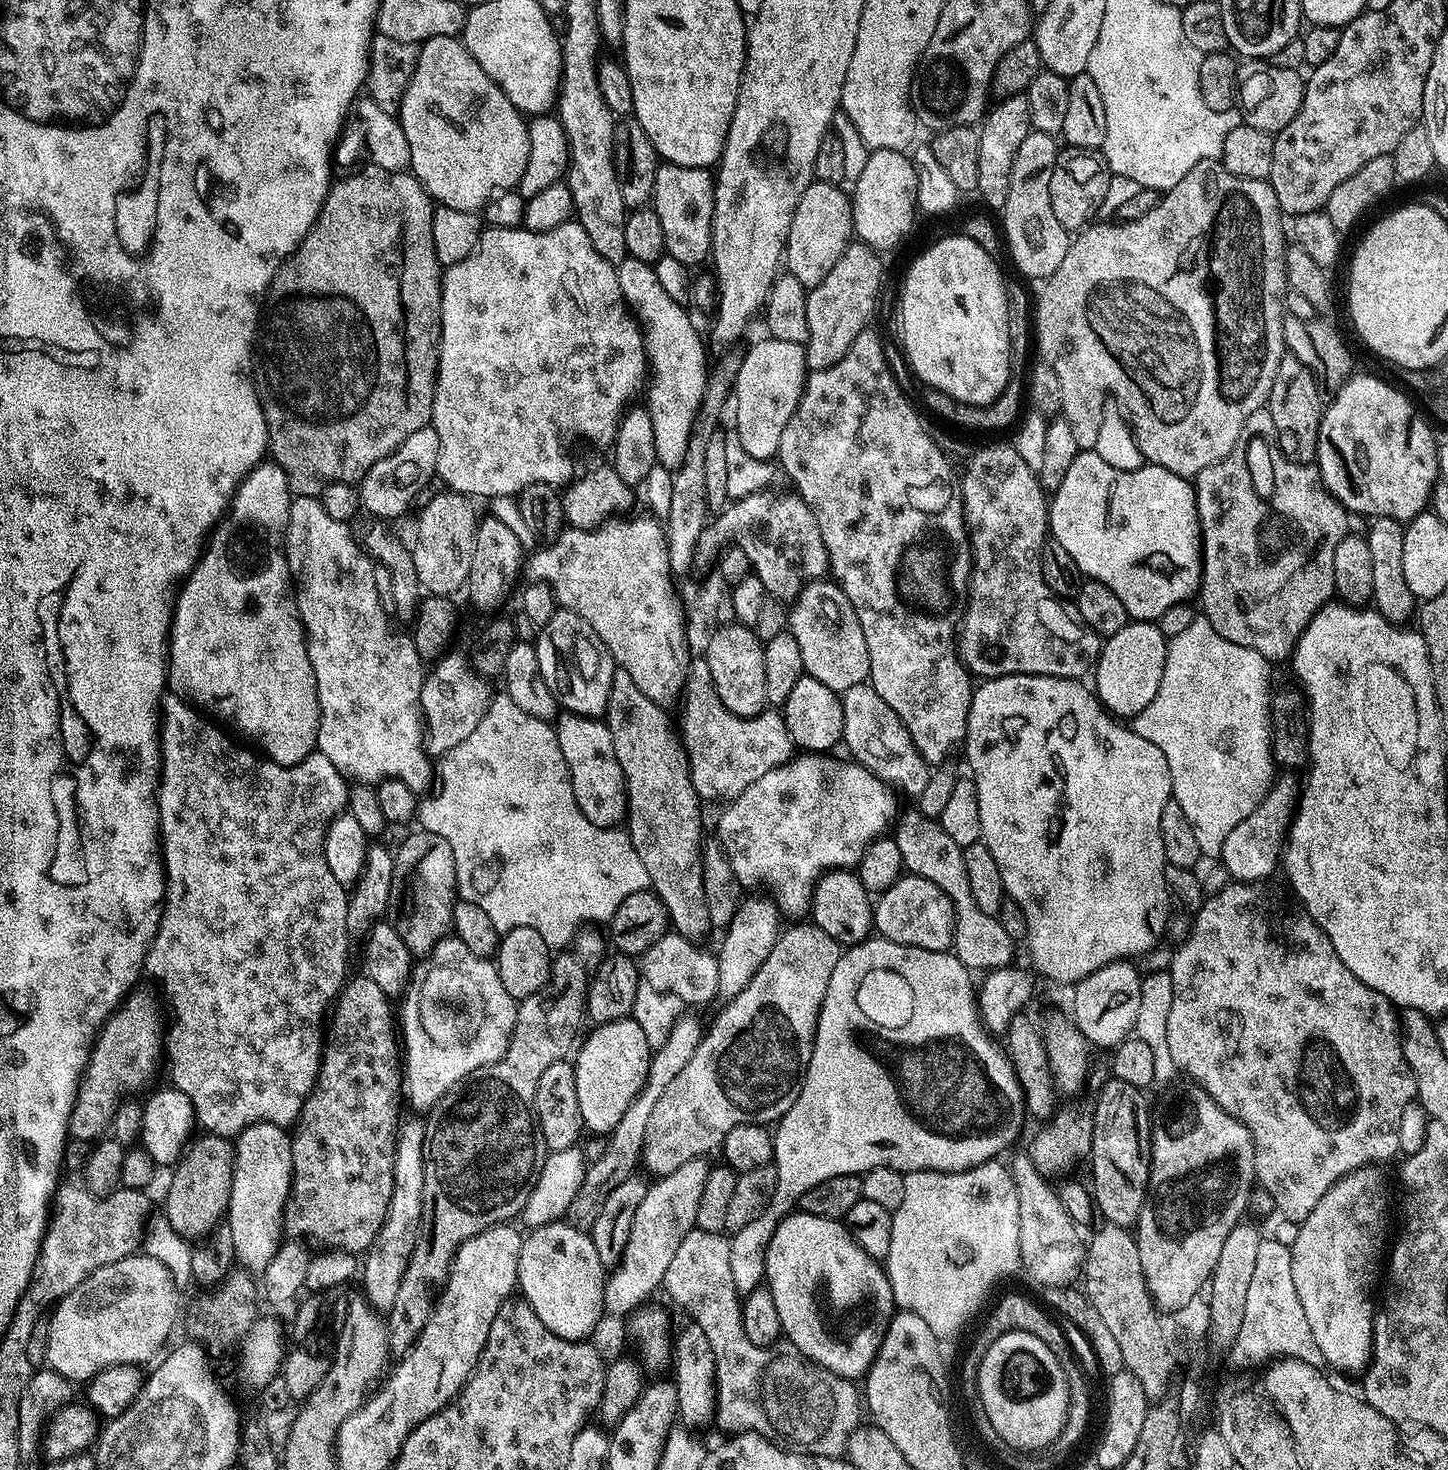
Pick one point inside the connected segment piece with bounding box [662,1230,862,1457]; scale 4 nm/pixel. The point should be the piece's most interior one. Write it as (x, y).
(776, 1392)

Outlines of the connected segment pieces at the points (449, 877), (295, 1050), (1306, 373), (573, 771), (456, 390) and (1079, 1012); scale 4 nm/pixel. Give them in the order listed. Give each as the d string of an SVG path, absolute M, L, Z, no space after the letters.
M415 830L400 844L400 849L394 852L394 874L392 875L392 885L390 886L390 898L394 902L394 912L396 908L396 920L394 919L394 927L398 938L402 938L402 942L406 942L406 950L413 958L423 958L430 955L438 946L438 942L442 942L452 932L452 908L458 902L458 889L456 886L456 867L454 866L454 850L450 850L450 844L444 838L433 832L423 830Z
M191 711L180 716L180 724L188 733L173 744L165 743L162 748L163 783L176 784L176 817L169 824L167 821L166 839L162 844L166 857L166 911L161 915L160 929L148 947L144 972L164 983L164 992L176 1011L176 1025L173 1028L171 1025L170 1039L166 1044L166 1060L172 1063L171 1083L179 1092L186 1094L186 1098L190 1098L196 1109L199 1127L201 1124L205 1133L236 1138L244 1129L255 1124L295 1125L301 1119L308 1095L320 1079L326 1047L326 1017L346 983L344 967L348 964L350 943L346 926L349 893L345 885L330 874L324 839L328 825L345 811L350 788L344 785L345 777L330 762L330 758L318 750L297 764L276 764L273 760L261 758L255 751L236 748L227 731L219 732L215 728L217 725L205 719L199 711Z
M1284 354L1279 357L1274 367L1272 389L1266 399L1266 411L1268 410L1272 428L1276 431L1275 447L1285 457L1292 458L1299 448L1304 448L1307 444L1309 447L1319 433L1322 397L1316 379L1312 377L1312 371L1297 356Z
M561 711L555 717L554 727L558 746L562 746L562 758L566 758L572 779L576 805L594 826L617 827L625 819L628 810L628 793L624 771L614 754L614 742L607 723L600 718Z
M569 222L545 232L531 232L523 226L485 227L472 253L462 258L462 262L447 265L443 269L440 286L440 368L436 371L436 393L430 427L438 434L436 476L444 479L451 491L469 498L515 497L531 484L567 485L577 475L576 464L572 461L572 447L579 440L585 440L596 448L607 449L616 438L622 413L629 407L628 399L645 380L644 338L628 305L624 303L615 267L602 258L598 250L594 250L586 230L579 222Z
M1128 962L1107 964L1075 985L1072 1006L1076 1024L1086 1033L1089 1045L1115 1049L1117 1044L1129 1039L1128 1031L1136 1028L1142 976L1130 965Z

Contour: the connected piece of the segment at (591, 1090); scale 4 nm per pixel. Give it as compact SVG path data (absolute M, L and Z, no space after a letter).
M631 1018L615 1020L609 1024L597 1024L588 1037L583 1037L575 1053L576 1085L578 1086L578 1110L590 1133L609 1134L618 1126L627 1108L636 1099L650 1074L654 1049L646 1042L642 1026Z

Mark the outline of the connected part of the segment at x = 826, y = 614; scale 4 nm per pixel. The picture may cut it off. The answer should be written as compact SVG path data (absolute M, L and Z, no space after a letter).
M824 582L805 583L796 592L788 612L787 631L792 633L794 642L798 642L805 673L822 682L822 686L843 694L850 690L850 686L858 686L868 680L866 638L855 618L844 620L845 605L830 596L830 587L820 583Z

